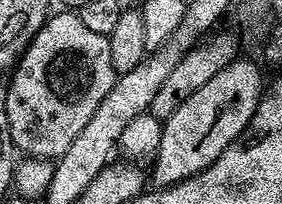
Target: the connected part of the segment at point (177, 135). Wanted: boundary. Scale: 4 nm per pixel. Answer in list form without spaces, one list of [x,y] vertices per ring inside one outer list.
[[[242,57],[234,59],[215,77],[210,77],[168,119],[162,120],[159,149],[153,156],[151,164],[155,164],[151,173],[149,169],[150,182],[156,188],[174,187],[181,180],[209,169],[248,127],[265,90],[265,78],[261,75],[260,64],[256,63]]]

